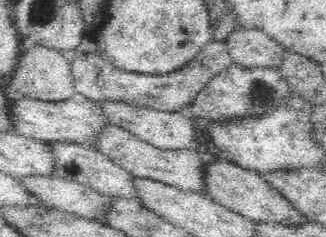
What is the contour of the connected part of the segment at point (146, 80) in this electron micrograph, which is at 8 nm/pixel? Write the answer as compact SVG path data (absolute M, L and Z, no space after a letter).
M92 35L82 39L80 45L67 54L72 63L77 92L96 102L124 103L126 106L146 107L158 112L173 113L191 106L197 96L234 63L224 41L206 44L183 68L165 75L128 74L118 71L95 50Z

